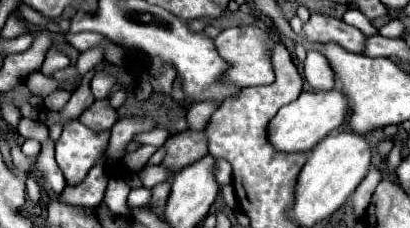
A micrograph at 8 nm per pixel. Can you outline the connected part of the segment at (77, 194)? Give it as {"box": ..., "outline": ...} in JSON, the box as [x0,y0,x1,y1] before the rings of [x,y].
{"box":[57,165,108,207],"outline":[[[95,165],[81,185],[77,185],[75,189],[65,187],[63,193],[59,193],[57,199],[61,199],[61,203],[65,203],[65,205],[97,207],[103,201],[108,180],[108,173],[103,171],[103,167]]]}

